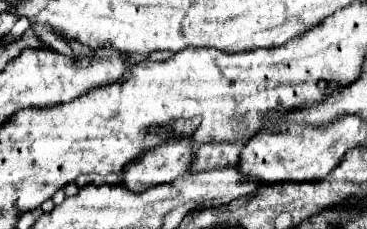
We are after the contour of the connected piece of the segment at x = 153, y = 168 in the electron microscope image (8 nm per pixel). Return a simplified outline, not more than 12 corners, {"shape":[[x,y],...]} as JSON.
{"shape":[[170,141],[122,171],[130,191],[184,175],[194,161],[186,141]]}

